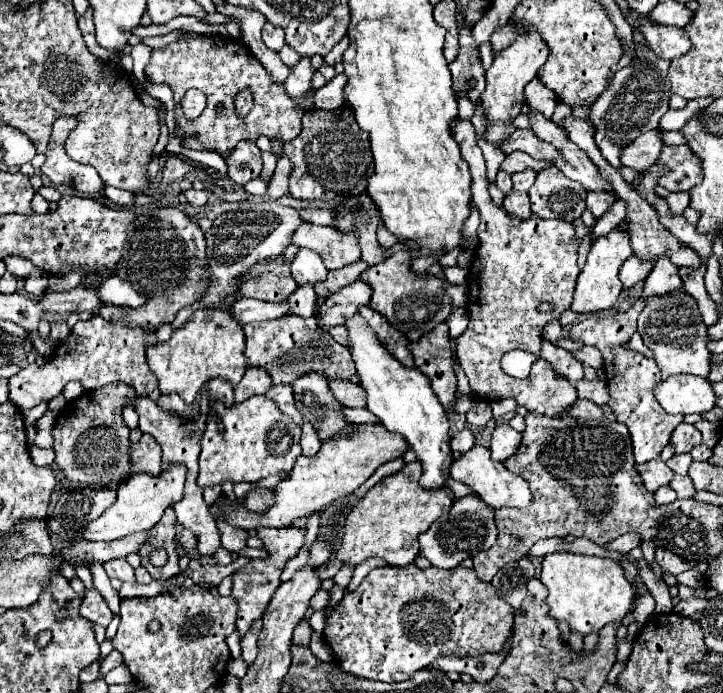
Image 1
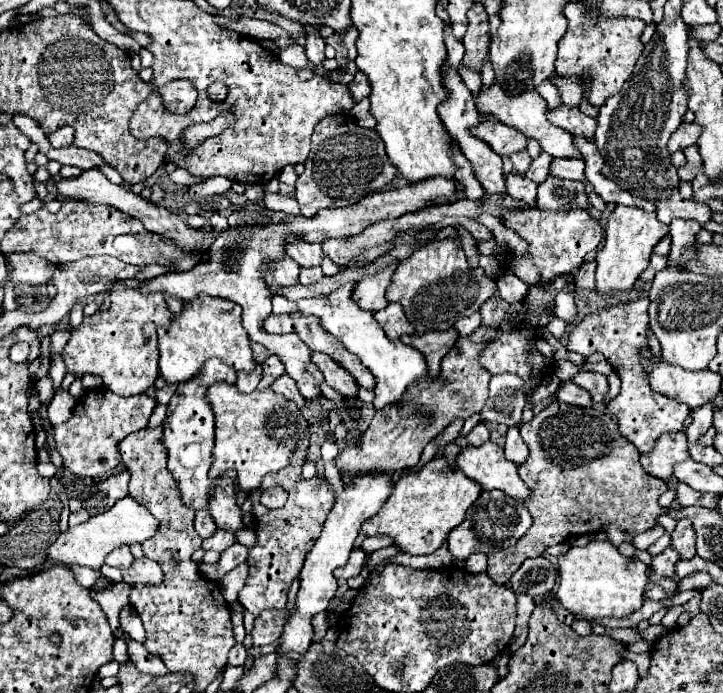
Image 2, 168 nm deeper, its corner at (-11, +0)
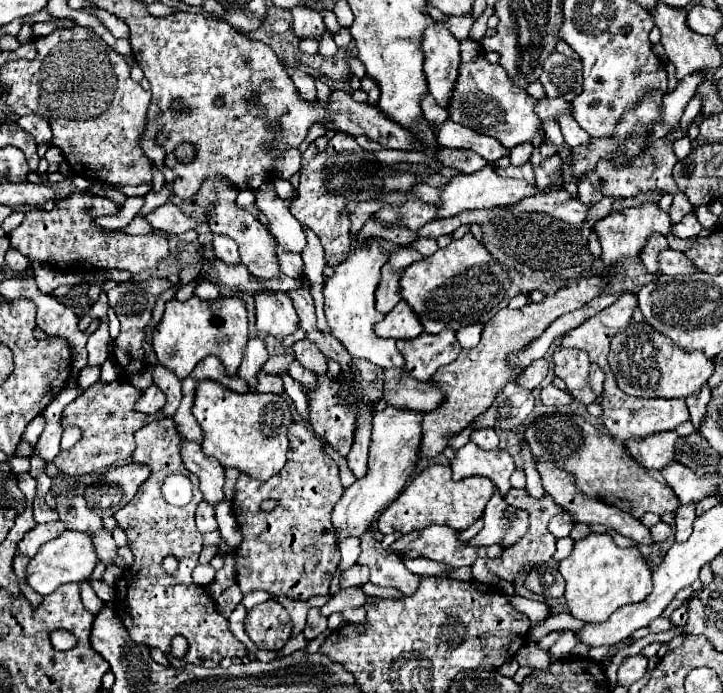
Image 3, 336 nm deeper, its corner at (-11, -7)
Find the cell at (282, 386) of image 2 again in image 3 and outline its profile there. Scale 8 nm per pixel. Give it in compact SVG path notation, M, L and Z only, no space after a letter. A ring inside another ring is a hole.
M259 371L257 391L261 391L261 393L279 393L279 395L285 393L281 377L277 377L277 375L267 375L265 371Z

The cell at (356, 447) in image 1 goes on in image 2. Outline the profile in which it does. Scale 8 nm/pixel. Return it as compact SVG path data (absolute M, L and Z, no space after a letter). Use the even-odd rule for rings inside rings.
M479 326L471 336L459 338L455 342L455 348L441 360L441 376L437 380L423 378L411 384L407 392L403 394L403 406L387 406L383 410L375 412L375 420L369 424L369 428L363 432L359 438L359 444L345 446L345 450L337 458L337 468L341 472L351 472L351 474L365 474L365 472L397 472L405 468L417 466L423 448L445 430L445 426L455 420L455 418L469 418L471 414L477 414L479 408L483 408L483 400L487 400L487 384L491 380L491 374L479 364L479 356L485 350L485 346L499 336L499 328L489 328L489 326Z

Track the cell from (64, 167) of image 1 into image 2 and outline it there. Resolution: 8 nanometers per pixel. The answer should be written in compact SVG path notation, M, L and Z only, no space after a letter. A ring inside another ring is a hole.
M59 128L59 130L55 130L55 132L47 132L45 134L47 136L47 140L49 140L49 144L53 146L53 148L61 148L61 146L69 146L71 142L73 142L73 130L71 128Z

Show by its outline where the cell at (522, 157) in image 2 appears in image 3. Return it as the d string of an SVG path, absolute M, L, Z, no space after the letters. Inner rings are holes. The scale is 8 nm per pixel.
M523 143L523 145L517 145L511 149L511 165L523 165L529 161L531 157L531 151L533 151L533 145L531 143Z

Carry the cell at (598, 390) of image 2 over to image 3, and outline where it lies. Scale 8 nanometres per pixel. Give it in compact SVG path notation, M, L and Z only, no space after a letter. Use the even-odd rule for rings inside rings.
M557 347L553 353L553 363L555 375L565 381L569 393L577 401L589 405L597 399L597 393L589 385L589 359L585 351Z

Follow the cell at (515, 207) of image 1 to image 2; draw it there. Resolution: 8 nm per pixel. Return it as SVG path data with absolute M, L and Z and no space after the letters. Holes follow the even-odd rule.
M509 172L505 174L505 184L507 184L507 194L511 194L517 200L523 200L527 204L535 204L535 194L537 194L537 184L529 180L527 176L519 172Z

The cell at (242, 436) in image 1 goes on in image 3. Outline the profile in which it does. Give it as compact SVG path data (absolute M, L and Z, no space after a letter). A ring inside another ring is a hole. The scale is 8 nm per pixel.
M217 381L197 385L193 415L205 431L203 453L217 459L225 469L233 467L257 481L267 481L281 471L287 461L287 431L293 423L293 409L287 399L271 393L235 393Z

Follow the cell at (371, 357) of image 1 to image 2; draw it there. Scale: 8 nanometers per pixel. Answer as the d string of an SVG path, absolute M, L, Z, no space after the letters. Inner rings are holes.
M347 282L341 288L337 288L335 292L331 292L329 296L317 296L317 298L311 298L311 300L289 302L289 300L283 300L283 296L275 296L273 298L273 314L301 312L305 316L313 314L313 316L321 318L323 328L327 332L331 332L339 342L343 342L343 346L351 354L359 356L359 360L363 362L363 366L369 368L375 374L377 386L375 386L373 408L381 410L387 404L395 404L399 408L407 386L413 384L417 378L425 378L427 376L427 364L425 364L423 356L415 348L403 344L401 340L389 340L385 336L385 332L379 328L379 324L375 322L373 312L365 312L365 310L361 310L353 302L351 294L355 290L355 284L357 282Z

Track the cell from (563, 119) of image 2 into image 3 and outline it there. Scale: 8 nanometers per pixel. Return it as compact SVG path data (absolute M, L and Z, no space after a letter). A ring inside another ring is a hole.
M543 99L537 103L535 113L539 115L539 119L551 119L557 121L559 119L559 111L571 111L571 103L565 103L563 99Z

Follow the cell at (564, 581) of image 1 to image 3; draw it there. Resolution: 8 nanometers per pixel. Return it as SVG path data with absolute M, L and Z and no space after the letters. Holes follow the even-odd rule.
M609 533L581 539L575 543L569 557L559 563L559 573L565 577L565 601L569 613L585 623L601 623L623 605L639 603L651 593L651 569L645 565L639 549L621 549Z

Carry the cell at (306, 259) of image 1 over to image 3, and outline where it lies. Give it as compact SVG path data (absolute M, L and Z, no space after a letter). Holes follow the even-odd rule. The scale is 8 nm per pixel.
M263 183L263 187L255 191L255 197L255 205L267 217L267 229L273 233L277 243L283 249L301 255L307 245L303 225L289 213L285 201L277 197L273 183Z

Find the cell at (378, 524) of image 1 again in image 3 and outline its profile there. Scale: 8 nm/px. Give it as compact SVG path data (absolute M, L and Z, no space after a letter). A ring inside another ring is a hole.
M429 465L405 487L399 499L395 499L395 503L391 503L385 513L381 513L377 521L377 531L383 535L393 531L411 533L429 525L447 525L463 531L483 515L483 509L491 499L493 491L495 485L487 477L467 477L461 481L453 481L451 467Z

